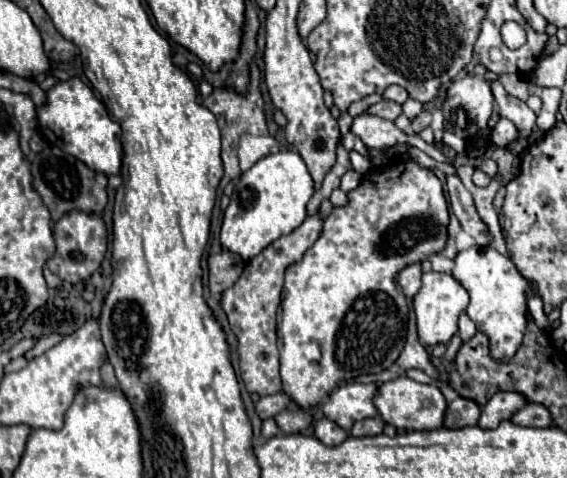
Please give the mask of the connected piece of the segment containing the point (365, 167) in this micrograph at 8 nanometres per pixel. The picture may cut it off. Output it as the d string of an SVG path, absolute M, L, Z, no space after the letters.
M349 150L349 160L351 160L353 170L357 170L361 176L365 176L371 170L371 162L363 154L359 154L355 150Z

